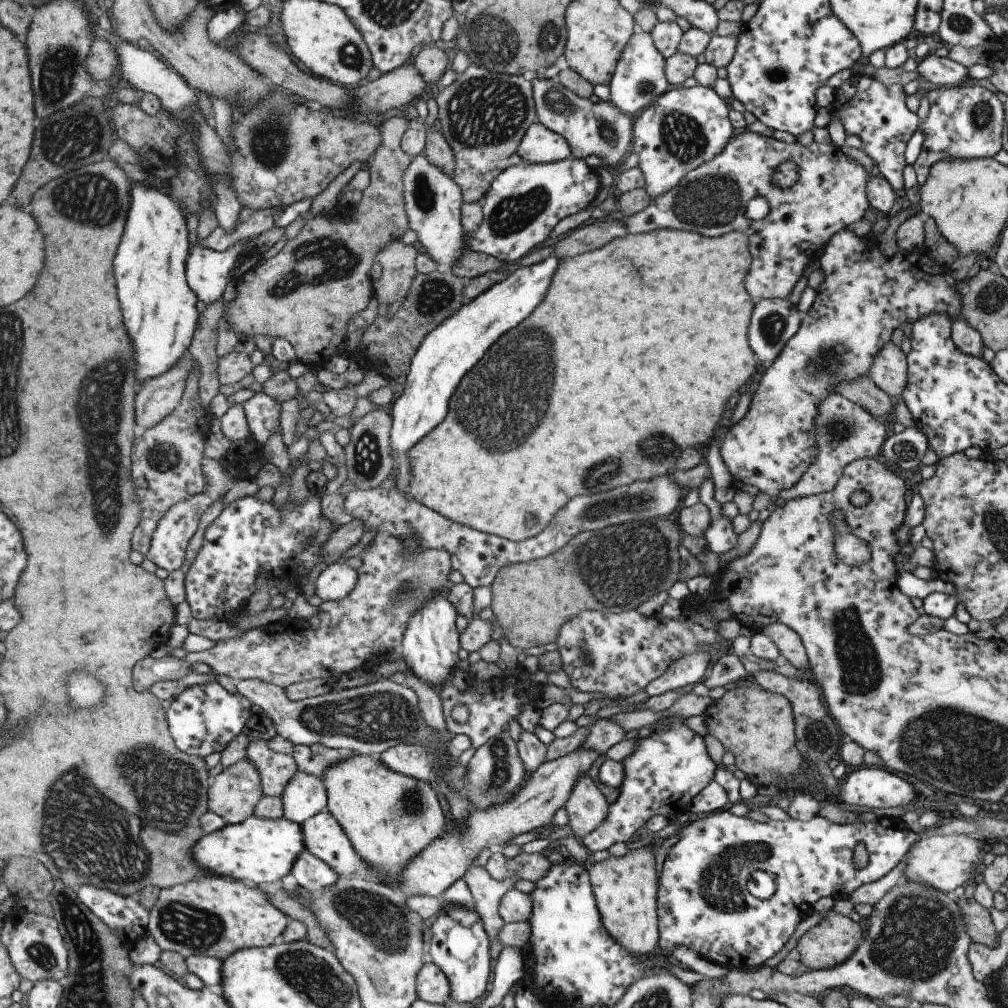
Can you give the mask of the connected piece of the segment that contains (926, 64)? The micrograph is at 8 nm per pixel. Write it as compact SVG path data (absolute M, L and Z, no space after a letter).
M930 52L916 64L918 76L937 87L952 87L959 83L969 83L966 68L947 57L937 57Z

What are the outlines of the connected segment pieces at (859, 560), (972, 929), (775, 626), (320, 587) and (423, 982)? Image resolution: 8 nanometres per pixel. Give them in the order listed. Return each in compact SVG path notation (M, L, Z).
M834 512L831 522L836 530L834 538L835 556L847 566L858 567L867 562L870 557L867 545L864 541L848 533L842 515L839 512Z
M961 897L956 900L956 904L959 904L963 925L971 943L987 946L991 950L997 948L1001 938L996 937L988 910L985 910L981 904L977 904L973 898L965 900L964 897Z
M773 623L762 627L762 633L775 644L781 658L786 659L800 671L805 669L809 660L799 635L783 623Z
M343 562L333 563L314 582L315 593L325 602L341 601L358 584L358 571Z
M430 960L421 969L417 981L418 998L434 1005L443 1005L449 999L450 986L440 968Z

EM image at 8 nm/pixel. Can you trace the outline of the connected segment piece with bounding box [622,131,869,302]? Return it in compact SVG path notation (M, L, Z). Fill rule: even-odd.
M744 131L740 135L731 136L726 145L710 161L703 162L690 170L673 189L655 197L639 212L623 218L627 234L648 233L655 229L679 229L699 233L706 237L723 235L729 231L742 232L748 238L748 251L751 264L744 278L744 287L754 302L761 299L785 298L801 276L805 264L821 251L831 235L847 224L856 221L863 215L867 202L864 188L866 170L849 155L843 154L831 142L815 143L802 146L797 141L783 143L771 137ZM791 161L797 166L795 182L787 188L769 183L769 174L777 164ZM761 197L767 202L769 212L761 220L745 218L745 207L748 200Z

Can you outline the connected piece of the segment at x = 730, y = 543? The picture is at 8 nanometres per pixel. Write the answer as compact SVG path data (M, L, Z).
M712 480L701 482L698 488L698 500L708 508L710 516L707 528L702 532L705 550L717 554L725 554L727 550L735 548L737 535L731 527L731 519L721 513L721 503L713 498Z

